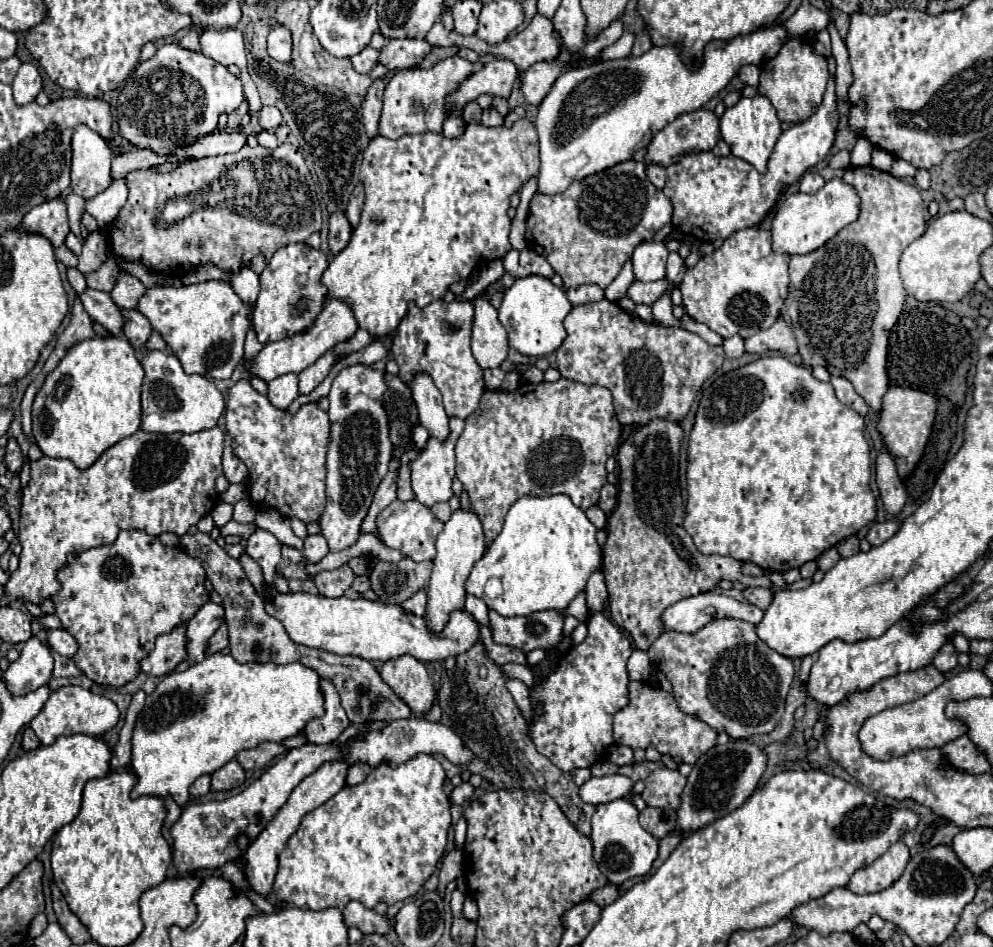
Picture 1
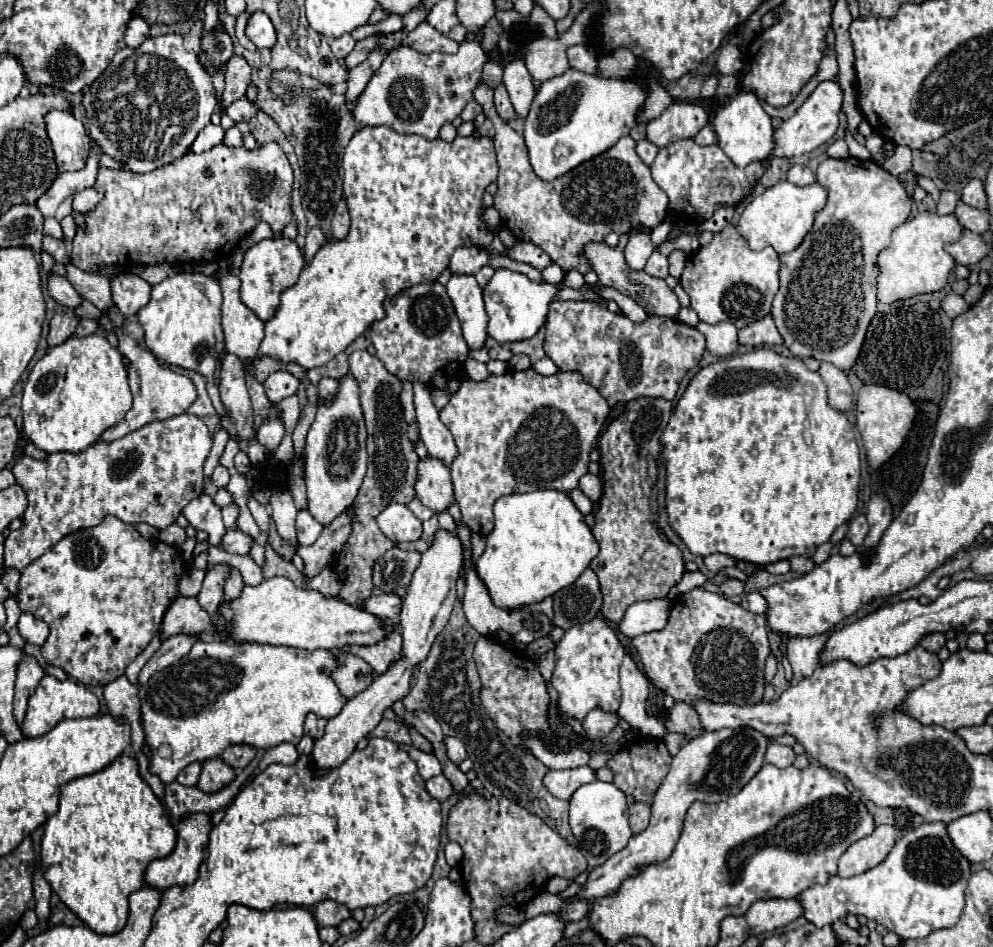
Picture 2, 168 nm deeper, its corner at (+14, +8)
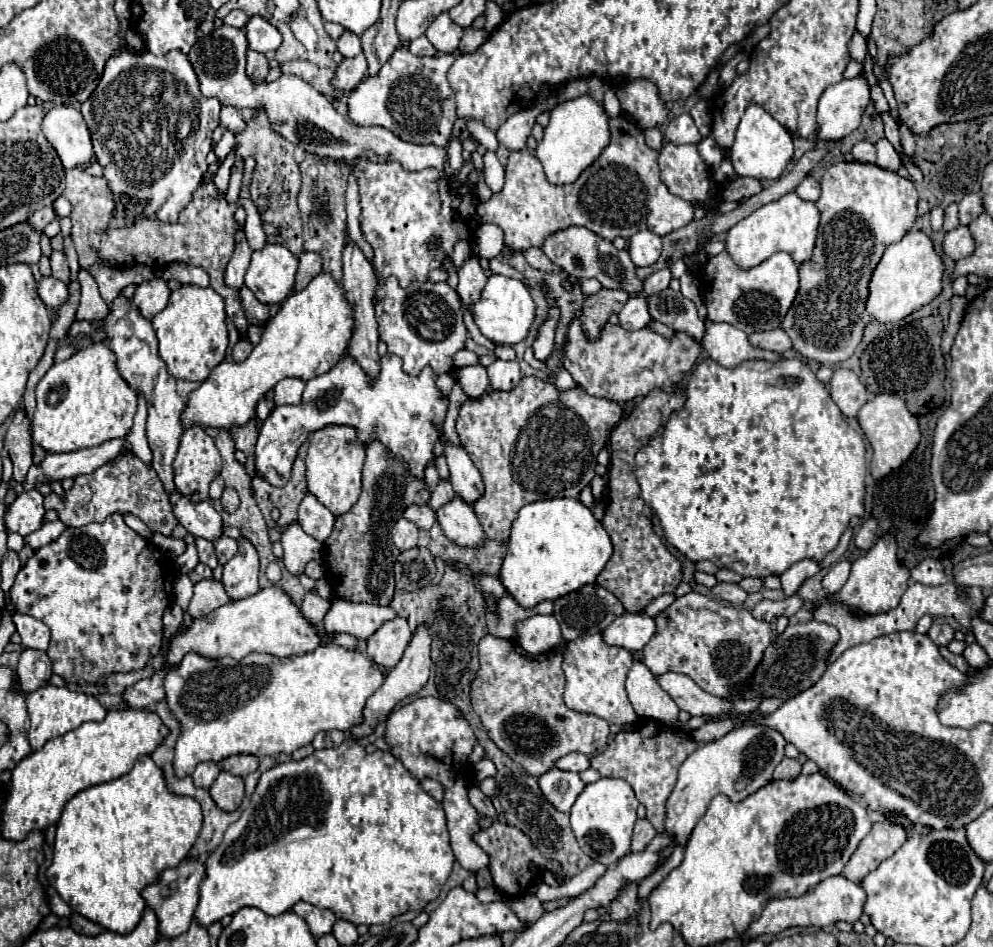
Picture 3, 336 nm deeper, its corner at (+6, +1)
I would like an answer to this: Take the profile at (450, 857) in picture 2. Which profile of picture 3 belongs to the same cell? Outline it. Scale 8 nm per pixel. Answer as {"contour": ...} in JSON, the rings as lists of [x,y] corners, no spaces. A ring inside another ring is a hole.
{"contour":[[[434,696],[416,698],[410,704],[392,710],[386,720],[384,740],[388,742],[390,752],[416,780],[432,778],[444,786],[442,808],[448,818],[450,844],[462,868],[470,872],[486,868],[490,864],[490,856],[472,838],[476,832],[480,832],[480,814],[468,800],[468,790],[472,786],[472,780],[476,780],[476,774],[468,764],[468,756],[472,754],[472,748],[478,744],[478,740],[462,712],[458,712],[458,708],[454,708],[454,704],[450,704],[448,700],[438,700]]]}

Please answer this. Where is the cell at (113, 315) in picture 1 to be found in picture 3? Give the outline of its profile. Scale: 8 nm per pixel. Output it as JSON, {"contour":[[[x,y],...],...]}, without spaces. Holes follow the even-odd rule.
{"contour":[[[44,276],[38,286],[36,292],[40,296],[40,300],[48,306],[48,308],[60,308],[66,298],[68,298],[68,288],[66,284],[62,284],[62,280],[56,280],[52,276]]]}

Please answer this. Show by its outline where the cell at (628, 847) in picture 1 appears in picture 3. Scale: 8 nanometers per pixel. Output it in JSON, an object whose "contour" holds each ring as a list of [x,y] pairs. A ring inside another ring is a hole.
{"contour":[[[600,778],[592,784],[586,784],[570,810],[570,826],[582,852],[606,866],[612,866],[622,856],[626,856],[630,852],[636,808],[638,800],[634,796],[634,790],[622,778]]]}

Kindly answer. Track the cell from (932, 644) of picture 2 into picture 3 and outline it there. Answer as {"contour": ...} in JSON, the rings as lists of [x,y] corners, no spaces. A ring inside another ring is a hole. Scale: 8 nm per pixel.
{"contour":[[[934,618],[930,630],[928,630],[928,638],[936,644],[936,646],[946,646],[952,638],[954,638],[954,630],[942,620],[942,618]]]}

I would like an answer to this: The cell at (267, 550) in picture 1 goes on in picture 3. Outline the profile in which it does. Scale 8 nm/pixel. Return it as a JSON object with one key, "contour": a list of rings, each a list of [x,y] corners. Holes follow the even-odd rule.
{"contour":[[[220,536],[218,540],[212,540],[214,550],[216,550],[216,558],[220,564],[226,564],[236,552],[238,552],[238,544],[236,540],[228,538],[228,536]]]}

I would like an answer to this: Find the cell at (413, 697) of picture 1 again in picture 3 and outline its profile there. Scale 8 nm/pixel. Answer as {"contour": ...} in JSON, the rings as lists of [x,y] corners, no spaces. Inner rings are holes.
{"contour":[[[396,616],[394,620],[388,620],[386,624],[382,624],[368,640],[368,648],[366,648],[366,656],[372,658],[376,664],[384,666],[386,670],[394,668],[394,664],[398,664],[398,660],[402,658],[406,646],[412,640],[412,632],[408,628],[406,618]]]}

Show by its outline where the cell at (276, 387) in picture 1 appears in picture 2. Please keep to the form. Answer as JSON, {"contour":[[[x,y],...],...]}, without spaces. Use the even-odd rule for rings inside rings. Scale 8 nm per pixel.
{"contour":[[[276,371],[276,373],[268,375],[268,379],[264,381],[266,395],[274,403],[282,401],[282,399],[286,399],[290,395],[294,395],[296,389],[298,389],[298,385],[300,385],[300,381],[292,373],[288,373],[288,371]]]}

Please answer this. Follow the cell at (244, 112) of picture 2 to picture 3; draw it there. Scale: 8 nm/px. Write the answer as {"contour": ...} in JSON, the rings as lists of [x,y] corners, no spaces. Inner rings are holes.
{"contour":[[[222,106],[222,110],[220,110],[220,126],[224,126],[230,132],[242,132],[242,128],[246,128],[246,122],[242,120],[240,112],[234,106]]]}

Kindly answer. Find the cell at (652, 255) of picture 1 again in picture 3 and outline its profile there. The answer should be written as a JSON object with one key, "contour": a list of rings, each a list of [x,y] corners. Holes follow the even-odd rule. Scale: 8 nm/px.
{"contour":[[[650,230],[636,232],[628,240],[628,252],[636,266],[650,266],[658,260],[662,252],[662,238]]]}

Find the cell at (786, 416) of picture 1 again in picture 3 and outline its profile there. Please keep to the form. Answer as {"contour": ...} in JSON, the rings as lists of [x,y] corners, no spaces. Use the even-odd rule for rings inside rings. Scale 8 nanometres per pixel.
{"contour":[[[706,358],[702,360],[690,374],[686,384],[686,402],[682,410],[674,412],[664,424],[664,432],[660,436],[654,434],[636,454],[634,474],[642,490],[644,502],[654,510],[660,518],[666,540],[688,560],[710,560],[718,568],[728,568],[738,572],[742,578],[746,576],[774,576],[786,572],[792,564],[812,558],[822,562],[822,558],[836,548],[842,532],[846,530],[852,516],[862,516],[864,512],[864,476],[866,476],[866,448],[862,438],[844,422],[838,406],[830,398],[826,384],[822,384],[814,372],[798,358],[766,362],[766,360],[744,360],[736,368],[724,368],[718,362]]]}

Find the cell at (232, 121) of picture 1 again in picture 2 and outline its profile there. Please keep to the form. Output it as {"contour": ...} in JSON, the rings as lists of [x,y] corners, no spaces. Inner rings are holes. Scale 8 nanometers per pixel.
{"contour":[[[232,55],[226,63],[226,89],[222,93],[222,109],[228,109],[236,99],[244,97],[250,85],[250,65],[244,57]]]}

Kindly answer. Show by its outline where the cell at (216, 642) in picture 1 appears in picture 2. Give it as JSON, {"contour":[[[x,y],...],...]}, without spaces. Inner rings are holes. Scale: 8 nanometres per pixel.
{"contour":[[[172,635],[168,637],[160,649],[154,653],[154,657],[144,665],[144,669],[140,671],[140,677],[138,677],[138,683],[146,683],[156,671],[164,669],[164,667],[170,667],[174,663],[178,663],[182,657],[186,657],[192,649],[192,645],[200,641],[200,635]]]}

